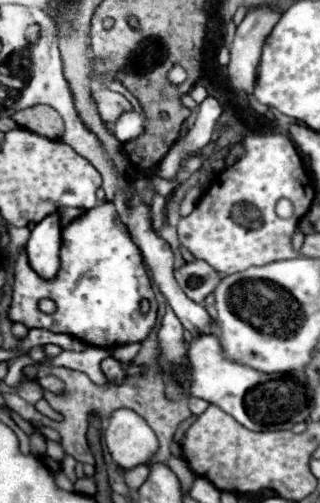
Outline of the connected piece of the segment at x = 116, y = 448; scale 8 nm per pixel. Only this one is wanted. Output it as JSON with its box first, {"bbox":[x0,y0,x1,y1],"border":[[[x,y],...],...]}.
{"bbox":[104,409,160,469],"border":[[[120,409],[110,415],[104,435],[112,459],[122,469],[148,465],[160,449],[156,433],[148,423],[144,423],[144,419],[140,419],[140,415],[128,409]]]}

